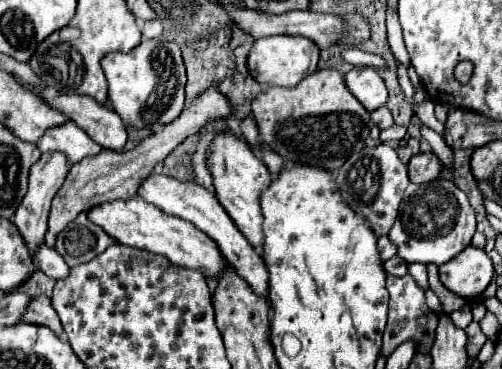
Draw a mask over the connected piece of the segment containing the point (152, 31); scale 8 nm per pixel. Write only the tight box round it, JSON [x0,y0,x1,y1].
[142,19,162,39]

